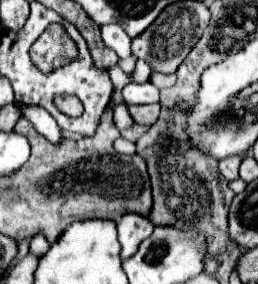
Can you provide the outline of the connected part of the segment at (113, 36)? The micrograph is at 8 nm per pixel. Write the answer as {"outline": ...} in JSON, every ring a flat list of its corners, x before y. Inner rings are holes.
{"outline":[[104,24,100,26,102,30,102,40,106,46,110,46,118,58,128,58,130,52,130,36,124,32,124,28,120,28,120,24]]}

